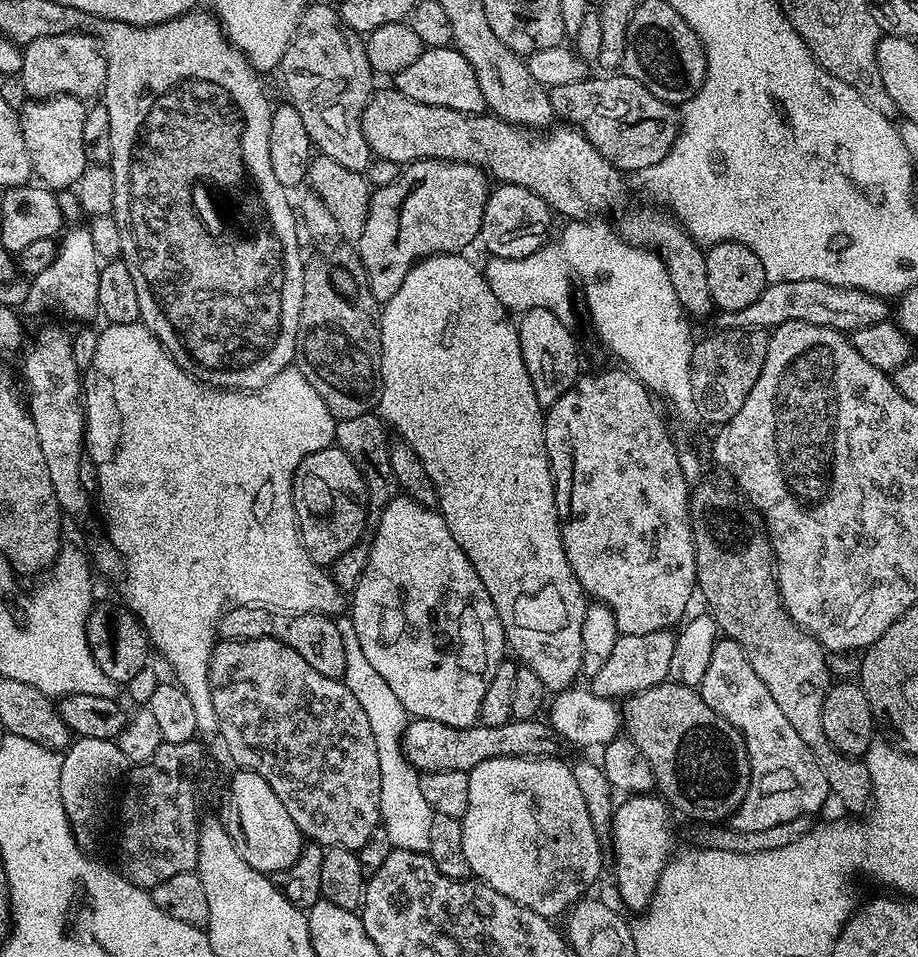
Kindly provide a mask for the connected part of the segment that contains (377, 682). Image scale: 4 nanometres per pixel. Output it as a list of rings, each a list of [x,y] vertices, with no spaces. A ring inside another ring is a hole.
[[[337,619],[336,625],[338,630],[342,630],[342,646],[346,646],[346,670],[342,677],[344,685],[350,690],[350,694],[354,694],[354,698],[358,698],[362,711],[365,712],[366,718],[370,721],[370,731],[374,734],[374,746],[378,746],[382,827],[386,830],[386,834],[390,834],[393,849],[411,848],[414,852],[427,853],[430,846],[430,818],[433,811],[430,802],[426,802],[426,798],[422,794],[420,773],[410,763],[404,751],[404,731],[407,730],[410,719],[408,711],[406,706],[402,706],[399,698],[394,698],[394,690],[390,690],[390,686],[382,678],[382,674],[378,674],[378,670],[374,670],[374,666],[370,666],[370,662],[366,659],[366,654],[362,650],[362,645],[358,642],[358,634],[354,634],[352,619]]]

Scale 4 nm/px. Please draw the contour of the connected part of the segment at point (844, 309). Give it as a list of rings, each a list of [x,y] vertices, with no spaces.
[[[817,280],[802,282],[778,282],[769,284],[762,290],[758,302],[746,306],[746,310],[725,312],[719,318],[721,329],[726,328],[762,328],[771,330],[786,322],[810,322],[814,326],[837,328],[848,334],[858,328],[871,324],[882,324],[889,319],[890,304],[882,296],[864,292],[860,288],[839,288]]]

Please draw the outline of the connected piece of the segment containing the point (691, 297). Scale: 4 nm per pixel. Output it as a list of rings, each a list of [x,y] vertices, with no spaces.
[[[647,207],[636,208],[629,214],[628,221],[624,224],[624,232],[622,231],[623,239],[629,244],[635,244],[637,248],[655,252],[664,261],[670,274],[670,282],[678,294],[678,302],[682,302],[689,317],[710,315],[714,312],[714,305],[710,294],[710,282],[706,278],[705,249],[689,236],[688,231],[671,212]]]

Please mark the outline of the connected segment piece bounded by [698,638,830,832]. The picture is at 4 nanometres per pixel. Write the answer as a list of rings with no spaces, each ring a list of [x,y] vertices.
[[[727,638],[716,641],[698,691],[710,710],[722,714],[730,726],[740,731],[748,747],[752,777],[746,798],[742,798],[742,806],[738,806],[730,818],[735,831],[766,830],[799,816],[811,817],[812,812],[830,800],[822,766],[816,761],[810,746],[798,738],[782,710],[778,710],[778,702],[774,702],[774,698],[770,698],[770,690],[762,686],[762,678],[754,674],[754,666],[750,666],[738,642]]]

